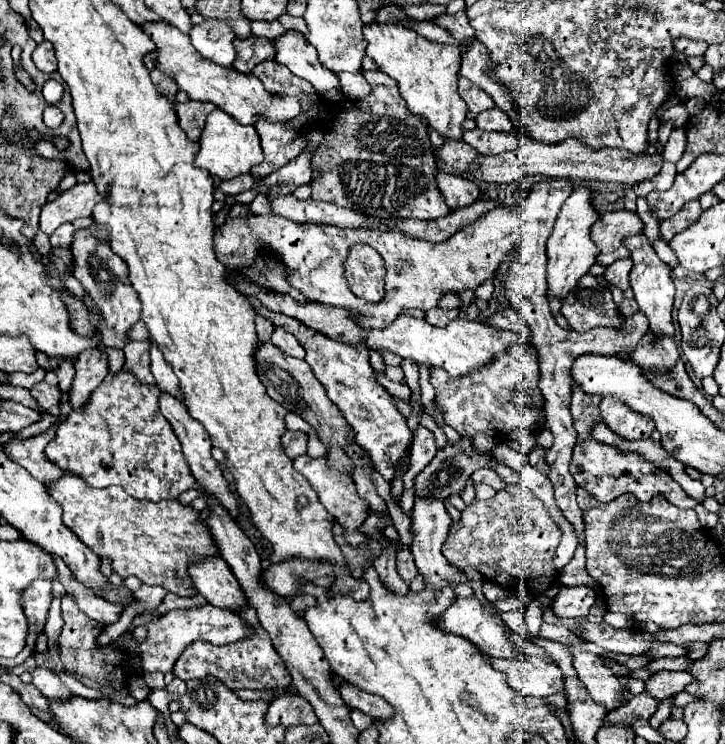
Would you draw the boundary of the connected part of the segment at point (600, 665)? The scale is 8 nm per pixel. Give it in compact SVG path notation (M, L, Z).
M575 649L573 651L573 667L577 671L577 677L583 681L583 685L591 693L595 703L603 705L607 711L613 711L617 707L625 705L623 685L613 675L613 671L605 667L603 657Z

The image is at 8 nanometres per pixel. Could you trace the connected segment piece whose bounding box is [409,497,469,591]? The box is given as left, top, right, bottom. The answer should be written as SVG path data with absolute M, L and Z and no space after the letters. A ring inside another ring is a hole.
M415 497L415 505L411 511L411 535L413 535L413 543L411 543L411 553L415 557L415 565L419 569L419 573L425 579L425 589L431 591L443 591L445 587L455 587L459 583L467 585L469 577L457 569L455 565L451 565L445 555L441 553L441 547L447 539L447 531L451 527L451 517L445 511L443 501L439 499L419 499Z

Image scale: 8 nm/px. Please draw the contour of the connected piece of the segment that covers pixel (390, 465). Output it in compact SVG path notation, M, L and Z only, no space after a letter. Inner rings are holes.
M247 299L247 301L251 303L257 315L271 321L277 329L289 331L297 337L301 347L307 351L305 361L313 369L315 377L323 383L329 399L339 407L347 423L353 427L355 443L371 455L375 469L385 479L393 479L397 461L405 455L407 445L411 441L411 431L405 425L405 419L397 411L387 389L375 381L373 369L369 365L369 349L367 347L349 347L349 343L335 341L321 331L313 331L311 327L305 327L305 323L301 323L299 319L289 319L289 315L281 315L279 311L269 311L267 307L261 307L257 299Z

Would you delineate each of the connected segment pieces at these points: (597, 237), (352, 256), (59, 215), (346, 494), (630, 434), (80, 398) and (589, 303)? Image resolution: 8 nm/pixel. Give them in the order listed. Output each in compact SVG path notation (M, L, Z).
M609 211L599 217L597 223L591 227L591 239L599 247L597 263L599 265L611 265L617 259L629 257L629 249L623 247L623 237L635 235L643 231L643 221L637 213L631 211Z
M357 243L345 259L345 279L349 289L363 299L379 301L383 297L383 261L373 247Z
M77 183L75 187L59 193L55 201L41 207L41 231L51 235L59 225L71 223L81 217L91 217L93 207L103 197L97 193L93 183Z
M303 455L303 457L297 457L297 459L293 461L293 465L295 465L295 469L297 469L303 477L307 477L307 481L311 481L311 485L313 485L313 489L317 491L321 503L323 503L325 509L335 517L335 521L341 523L341 525L347 529L345 539L349 541L349 545L357 547L357 545L365 543L367 537L365 537L363 533L359 533L357 527L367 519L367 515L369 515L369 505L357 495L355 485L351 483L351 479L345 477L345 475L341 475L339 471L331 471L331 469L327 467L327 461L325 461L325 459L313 459L313 457Z
M605 397L599 403L599 411L601 421L623 439L649 439L655 431L655 423L649 417L631 411L617 399Z
M103 347L97 351L83 351L75 363L75 381L69 391L69 403L73 409L83 409L93 389L107 377L107 355Z
M583 275L577 287L563 301L561 313L575 331L589 331L593 327L621 327L623 317L615 309L611 293L595 287L593 275Z

